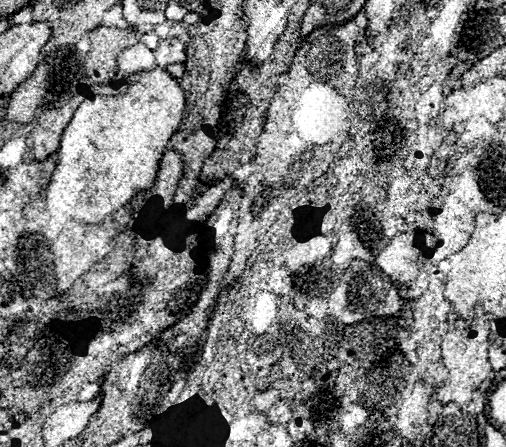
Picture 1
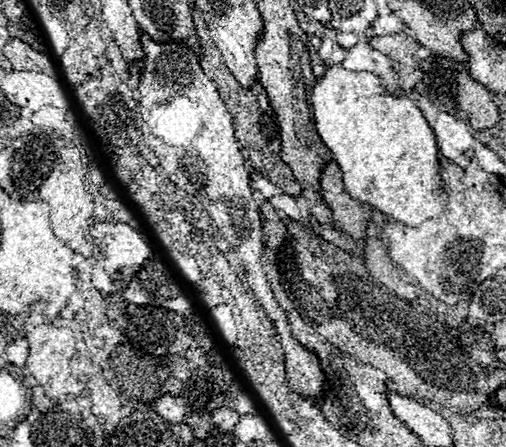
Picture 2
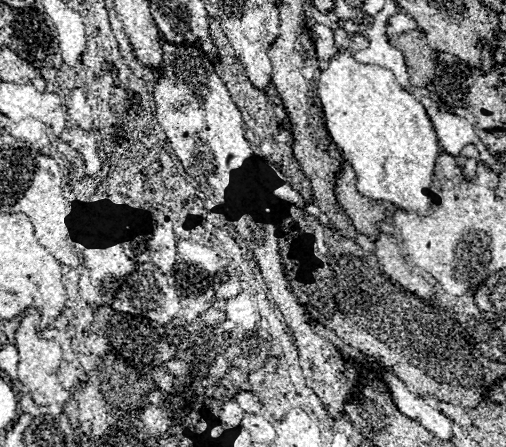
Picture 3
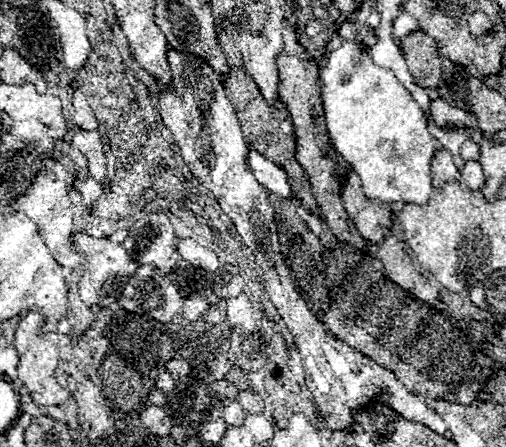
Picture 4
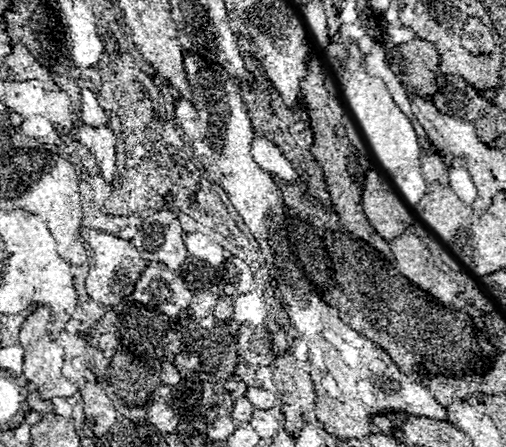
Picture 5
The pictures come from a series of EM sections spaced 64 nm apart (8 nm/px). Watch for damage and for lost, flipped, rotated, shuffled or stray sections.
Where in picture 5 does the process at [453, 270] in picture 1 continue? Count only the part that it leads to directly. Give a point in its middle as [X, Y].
[6, 258]

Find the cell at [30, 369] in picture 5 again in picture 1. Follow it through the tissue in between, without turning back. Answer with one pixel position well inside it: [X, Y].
[464, 353]

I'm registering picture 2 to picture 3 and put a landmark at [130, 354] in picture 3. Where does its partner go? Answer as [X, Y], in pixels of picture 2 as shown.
[147, 344]

